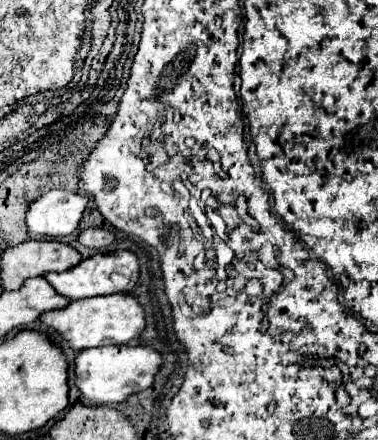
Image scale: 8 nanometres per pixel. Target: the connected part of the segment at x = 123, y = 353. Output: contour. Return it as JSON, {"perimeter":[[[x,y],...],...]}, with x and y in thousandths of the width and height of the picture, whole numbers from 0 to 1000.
{"perimeter":[[[283,784],[225,793],[198,820],[198,875],[251,920],[325,916],[341,898],[373,893],[405,880],[405,861],[431,830],[431,811],[415,793],[384,784]]]}

